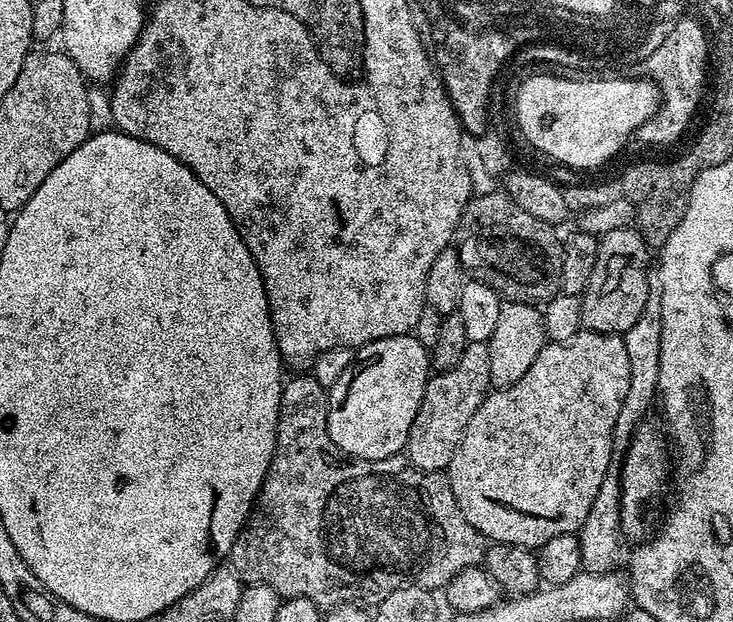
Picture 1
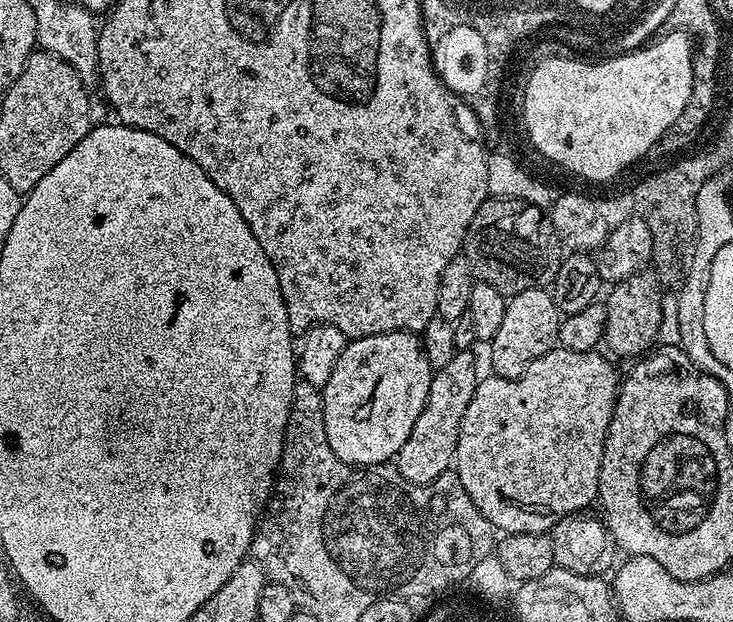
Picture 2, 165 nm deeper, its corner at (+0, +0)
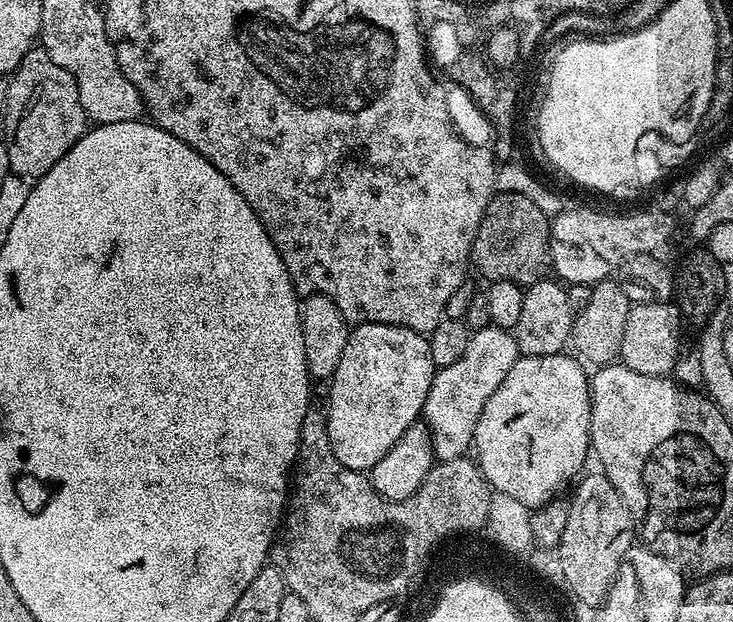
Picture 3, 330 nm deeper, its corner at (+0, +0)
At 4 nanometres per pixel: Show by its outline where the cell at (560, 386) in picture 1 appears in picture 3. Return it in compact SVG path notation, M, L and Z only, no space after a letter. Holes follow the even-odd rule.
M521 355L506 378L502 379L502 384L482 407L481 417L477 422L474 459L480 466L480 472L497 493L516 498L529 510L542 508L557 499L562 493L560 491L568 483L571 485L585 471L584 463L587 462L588 456L590 460L590 376L587 371L584 373L585 365L575 355L566 355Z

